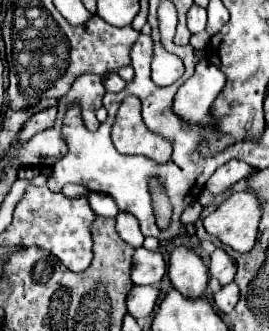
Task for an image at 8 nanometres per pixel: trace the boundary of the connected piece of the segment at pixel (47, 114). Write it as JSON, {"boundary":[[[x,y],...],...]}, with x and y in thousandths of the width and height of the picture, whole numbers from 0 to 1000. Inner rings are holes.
{"boundary":[[[175,326],[175,332],[152,332],[152,338],[123,344],[123,356],[108,356],[108,369],[78,387],[78,399],[71,399],[71,411],[63,411],[71,429],[115,423],[123,405],[138,405],[138,399],[175,393],[182,381],[197,381],[204,344],[212,344],[212,326]]]}

